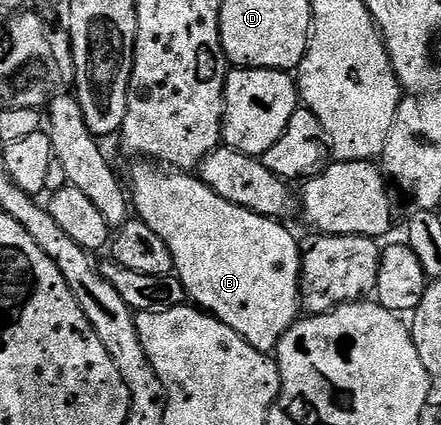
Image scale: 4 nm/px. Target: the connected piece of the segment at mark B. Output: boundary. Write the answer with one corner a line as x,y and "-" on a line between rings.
143,159
131,169
129,181
129,201
137,212
138,220
157,231
169,247
175,264
173,273
185,287
188,298
198,308
208,312
225,323
237,335
245,339
257,352
274,354
279,341
289,331
289,327
300,320
301,298
299,276
301,275
300,242
282,224
282,220
263,217
240,205
221,199
200,179
187,171
176,171
164,167
151,159

